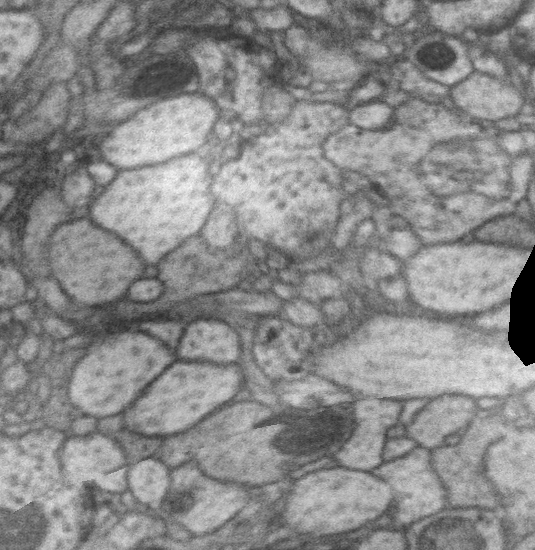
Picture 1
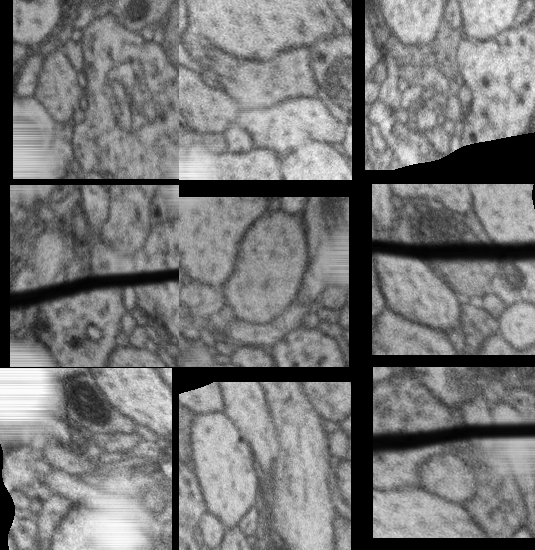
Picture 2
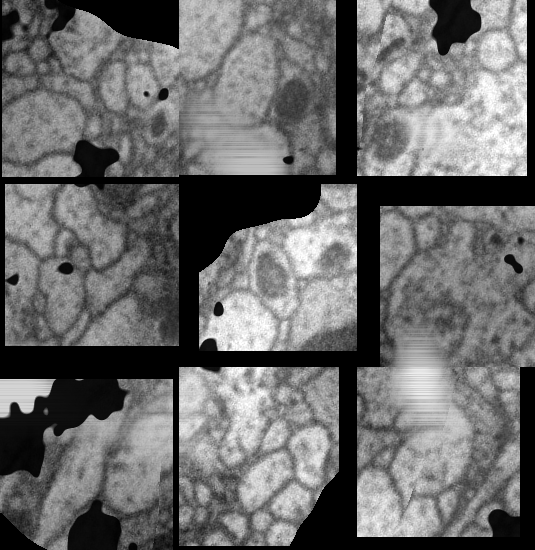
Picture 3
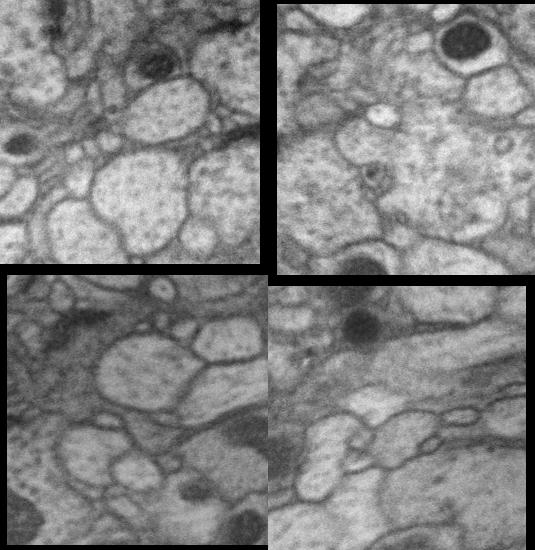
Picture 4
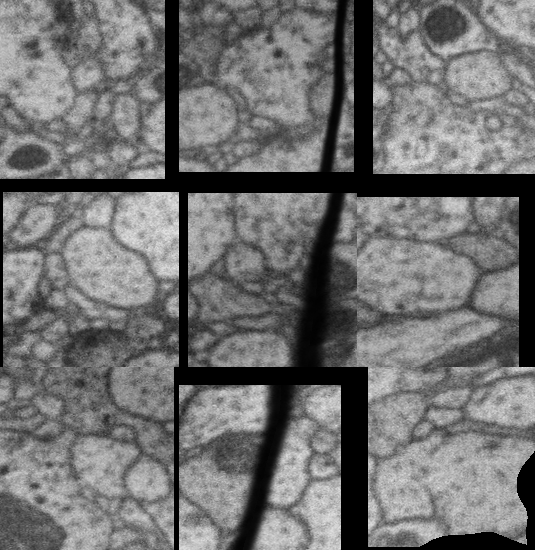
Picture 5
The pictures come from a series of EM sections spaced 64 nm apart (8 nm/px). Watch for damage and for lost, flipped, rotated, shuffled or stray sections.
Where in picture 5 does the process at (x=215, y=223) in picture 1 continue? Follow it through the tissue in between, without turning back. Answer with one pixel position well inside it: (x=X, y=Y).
(x=245, y=264)

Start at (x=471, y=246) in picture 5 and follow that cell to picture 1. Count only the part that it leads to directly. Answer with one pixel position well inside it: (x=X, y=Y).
(x=508, y=228)

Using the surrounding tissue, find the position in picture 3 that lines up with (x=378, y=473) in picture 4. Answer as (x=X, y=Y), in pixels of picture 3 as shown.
(x=44, y=248)

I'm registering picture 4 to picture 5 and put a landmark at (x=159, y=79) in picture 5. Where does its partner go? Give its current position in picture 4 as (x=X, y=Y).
(x=149, y=65)

